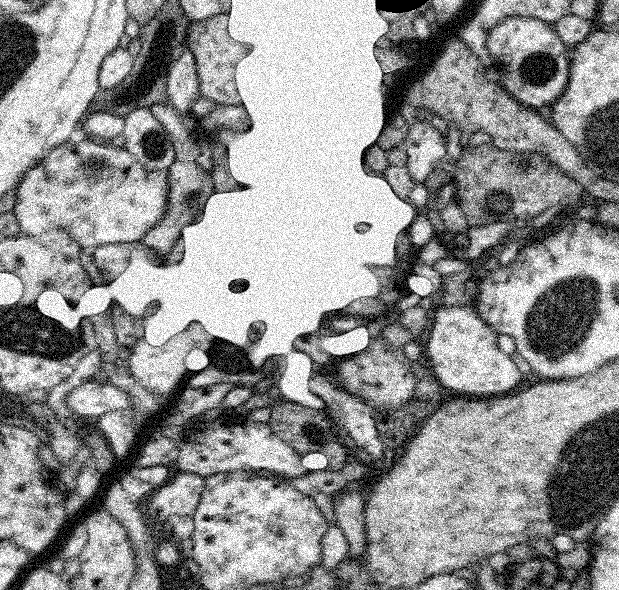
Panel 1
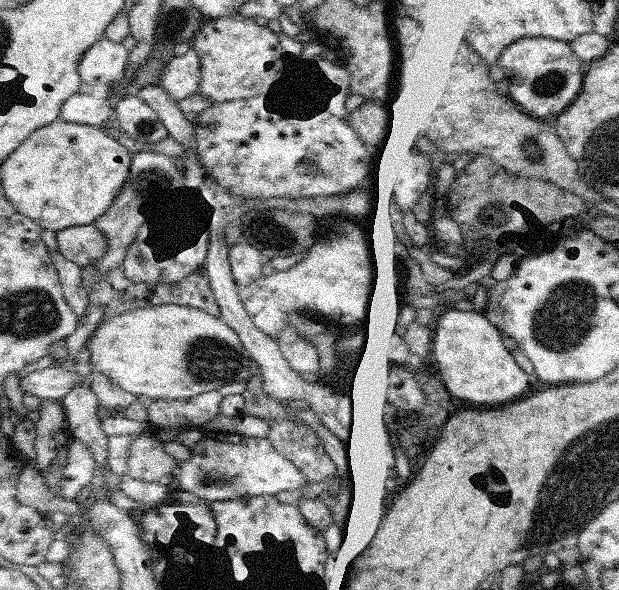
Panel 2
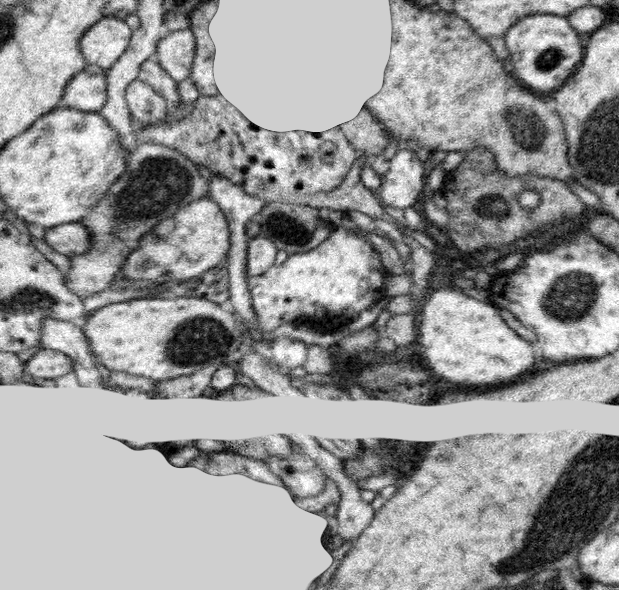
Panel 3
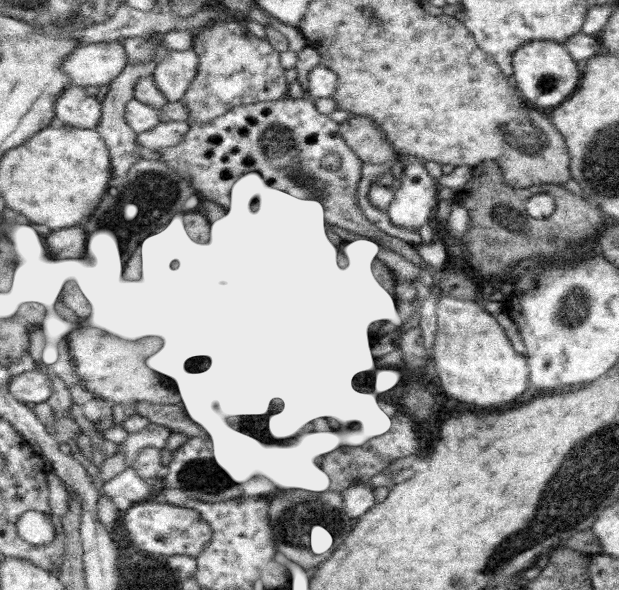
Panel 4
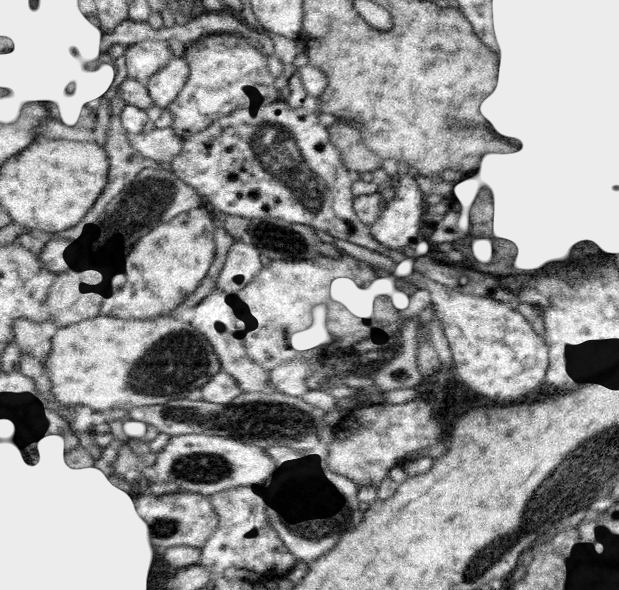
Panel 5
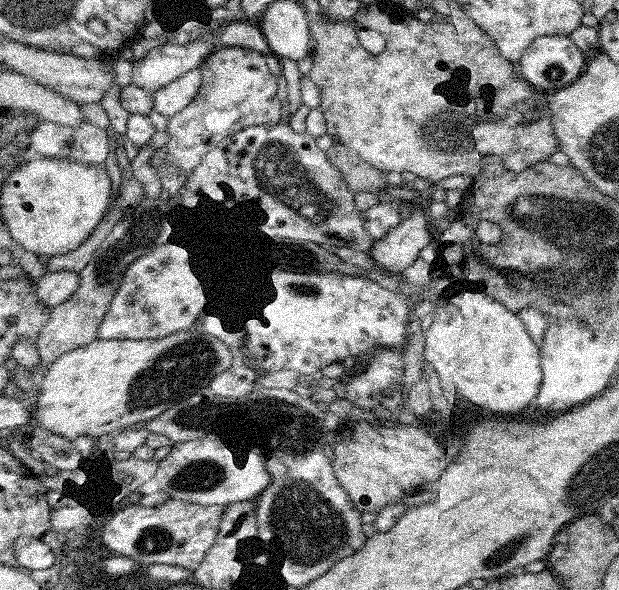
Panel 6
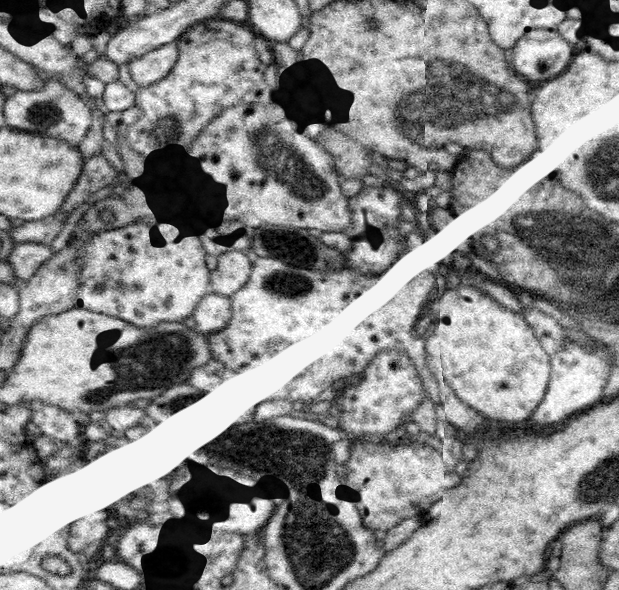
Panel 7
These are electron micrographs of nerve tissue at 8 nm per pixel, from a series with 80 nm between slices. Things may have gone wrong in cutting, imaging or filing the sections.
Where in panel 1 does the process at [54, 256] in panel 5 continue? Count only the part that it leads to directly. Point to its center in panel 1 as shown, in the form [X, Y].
[121, 263]

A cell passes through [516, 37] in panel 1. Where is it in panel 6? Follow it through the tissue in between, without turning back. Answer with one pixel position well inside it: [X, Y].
[552, 63]

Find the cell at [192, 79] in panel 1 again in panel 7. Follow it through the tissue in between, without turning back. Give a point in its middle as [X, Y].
[151, 68]

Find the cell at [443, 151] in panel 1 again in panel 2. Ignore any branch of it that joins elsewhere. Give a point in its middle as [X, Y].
[412, 177]

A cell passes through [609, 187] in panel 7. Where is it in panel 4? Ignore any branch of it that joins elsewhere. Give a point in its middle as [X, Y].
[613, 140]

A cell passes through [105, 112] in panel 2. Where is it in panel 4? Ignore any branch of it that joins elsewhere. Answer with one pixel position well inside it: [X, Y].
[75, 108]

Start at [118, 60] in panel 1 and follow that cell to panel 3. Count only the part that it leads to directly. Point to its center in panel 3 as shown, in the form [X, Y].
[105, 45]

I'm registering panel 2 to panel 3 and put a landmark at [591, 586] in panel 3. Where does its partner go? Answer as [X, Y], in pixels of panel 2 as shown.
[594, 564]

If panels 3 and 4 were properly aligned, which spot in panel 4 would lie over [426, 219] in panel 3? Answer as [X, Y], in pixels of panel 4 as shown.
[442, 229]

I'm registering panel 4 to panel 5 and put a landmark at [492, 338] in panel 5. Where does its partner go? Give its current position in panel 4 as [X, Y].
[478, 349]

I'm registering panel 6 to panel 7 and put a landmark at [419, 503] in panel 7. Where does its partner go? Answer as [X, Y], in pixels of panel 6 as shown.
[415, 491]

